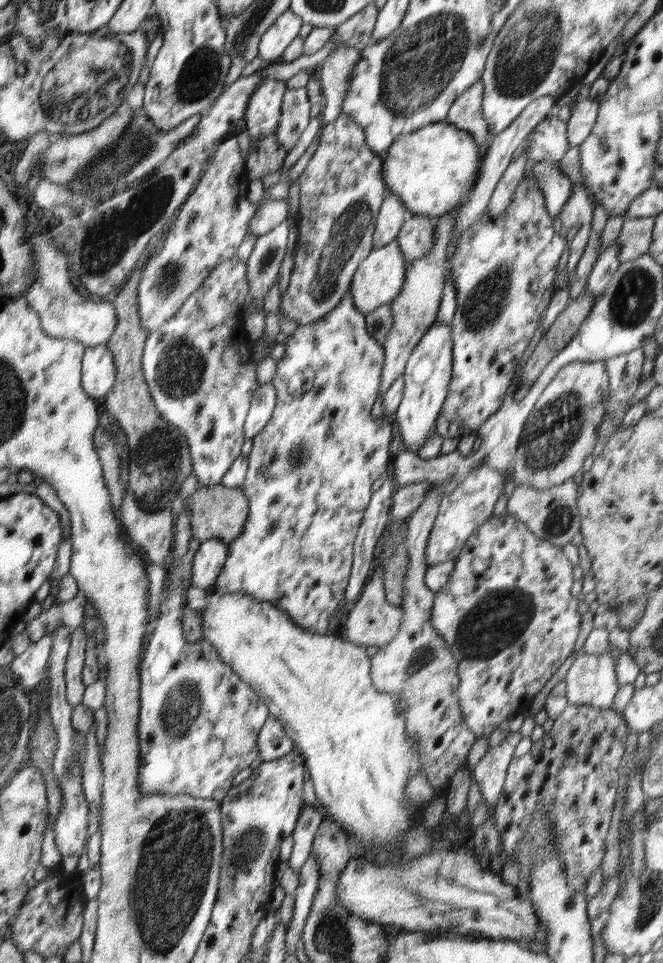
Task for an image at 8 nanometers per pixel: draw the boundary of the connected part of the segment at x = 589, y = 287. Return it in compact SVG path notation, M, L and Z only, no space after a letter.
M616 241L610 244L602 254L598 256L588 277L585 290L591 295L600 295L604 292L607 284L611 281L613 274L620 266L620 259L618 258L618 246Z

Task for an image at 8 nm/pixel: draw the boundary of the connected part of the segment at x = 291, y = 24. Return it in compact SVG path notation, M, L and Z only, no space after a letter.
M288 9L268 27L260 39L257 52L264 65L273 64L282 56L288 45L298 36L302 24L301 16Z

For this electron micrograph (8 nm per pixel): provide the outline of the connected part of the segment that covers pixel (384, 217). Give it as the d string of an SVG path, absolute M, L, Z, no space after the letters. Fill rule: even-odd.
M386 191L384 202L381 204L373 232L372 249L378 250L398 237L399 230L405 223L406 214L403 202L393 192Z

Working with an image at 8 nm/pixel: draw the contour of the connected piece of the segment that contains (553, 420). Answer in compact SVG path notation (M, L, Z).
M572 361L553 376L526 420L515 452L513 477L518 485L545 489L576 478L597 443L597 428L609 405L610 382L604 361Z

